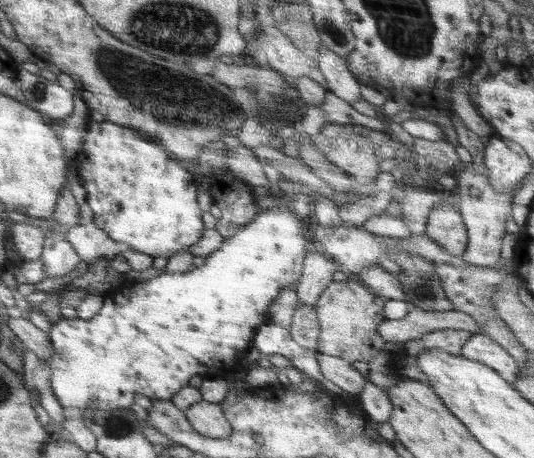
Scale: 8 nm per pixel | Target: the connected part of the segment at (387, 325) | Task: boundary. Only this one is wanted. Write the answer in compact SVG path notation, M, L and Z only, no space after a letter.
M409 308L403 319L383 320L377 332L386 342L397 343L421 339L428 333L443 329L480 333L480 327L473 316L461 310L434 312L419 308Z

